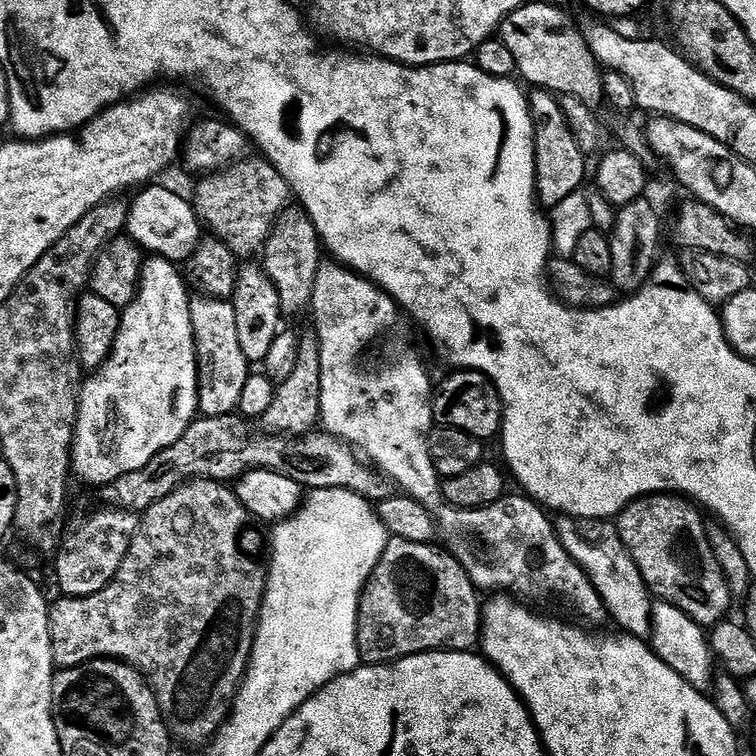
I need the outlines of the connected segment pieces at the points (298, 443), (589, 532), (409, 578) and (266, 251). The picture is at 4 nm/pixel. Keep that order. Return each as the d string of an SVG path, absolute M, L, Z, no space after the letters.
M238 412L197 417L187 428L186 434L174 445L160 451L142 469L118 478L105 491L110 499L107 501L116 501L125 509L145 512L154 502L160 501L193 478L232 482L255 468L292 473L303 481L314 479L316 488L349 488L370 502L381 502L392 497L386 486L390 478L373 467L366 468L356 458L357 453L353 447L339 436L323 430L311 430L299 438L288 439L274 432L256 433L249 424L251 423Z
M607 519L585 523L579 531L580 544L587 544L596 550L596 564L592 564L592 568L587 572L599 590L611 617L618 620L623 631L631 635L641 635L642 630L647 631L651 625L654 599L650 596L651 589L636 565L629 545L621 540L617 525Z
M393 535L388 541L386 550L374 570L374 574L368 580L368 585L360 597L360 626L358 636L360 638L361 653L372 662L391 662L401 660L404 656L413 656L419 652L430 652L440 650L447 646L452 650L472 650L481 643L482 640L482 600L479 600L478 589L472 582L471 576L464 571L464 567L456 561L451 551L435 548L435 543L425 542L423 540L411 541L410 538L404 538Z
M286 214L277 221L273 232L262 250L262 266L280 294L283 315L290 316L303 309L312 301L312 282L321 262L322 244L314 222L294 214Z

